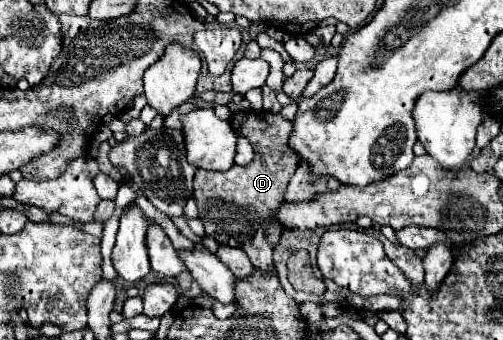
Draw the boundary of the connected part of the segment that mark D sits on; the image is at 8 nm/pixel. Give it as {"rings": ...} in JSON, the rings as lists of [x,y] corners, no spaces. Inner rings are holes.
{"rings":[[[236,112],[236,114],[232,114],[230,122],[242,136],[246,136],[252,142],[254,160],[248,166],[234,164],[230,170],[216,170],[216,172],[198,170],[196,172],[196,176],[194,176],[194,198],[196,198],[198,210],[200,210],[198,218],[202,220],[202,224],[206,228],[206,236],[216,238],[220,244],[242,248],[248,254],[250,262],[260,272],[276,274],[276,268],[274,268],[274,262],[272,262],[272,250],[280,240],[282,228],[274,226],[274,222],[268,220],[268,214],[282,204],[284,194],[286,194],[286,186],[288,186],[290,178],[294,176],[298,162],[300,162],[298,154],[294,154],[294,150],[290,150],[290,146],[288,146],[290,130],[292,130],[294,124],[290,120],[286,120],[282,114],[270,114],[270,112],[258,112],[258,114],[256,112]]]}

